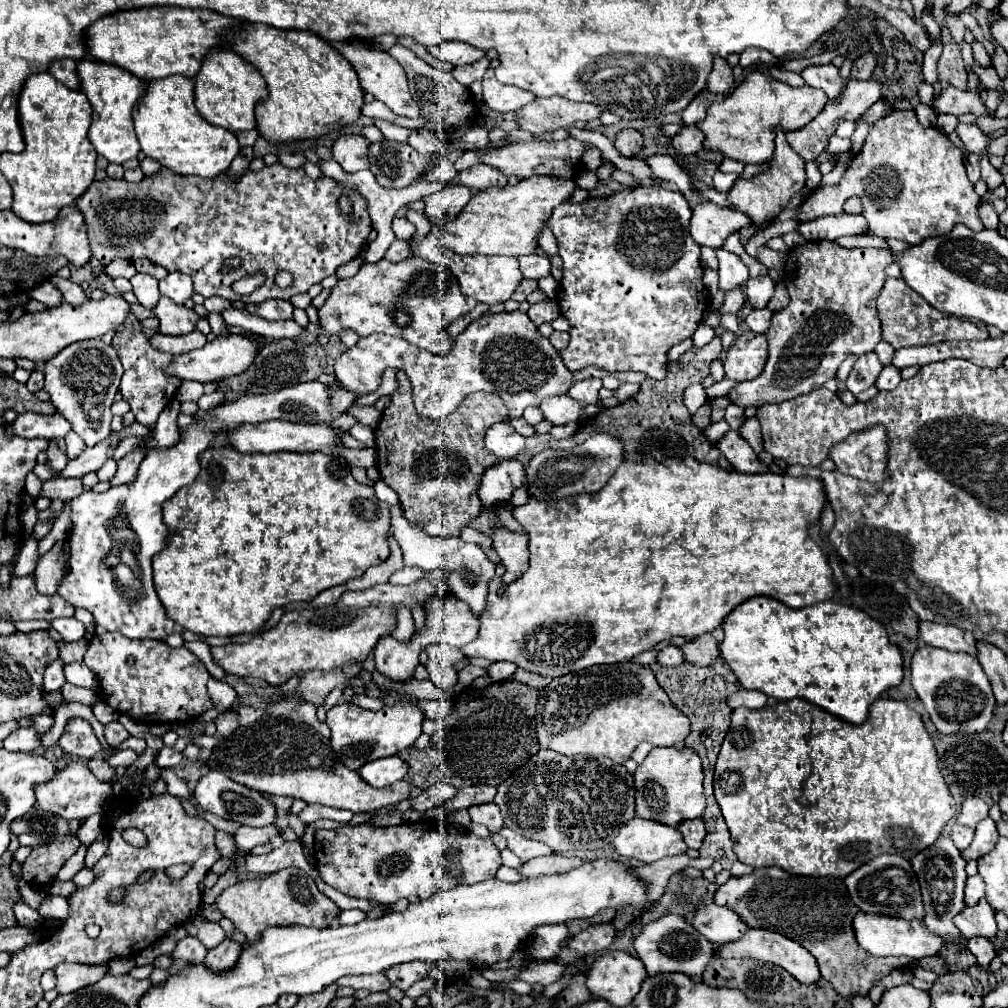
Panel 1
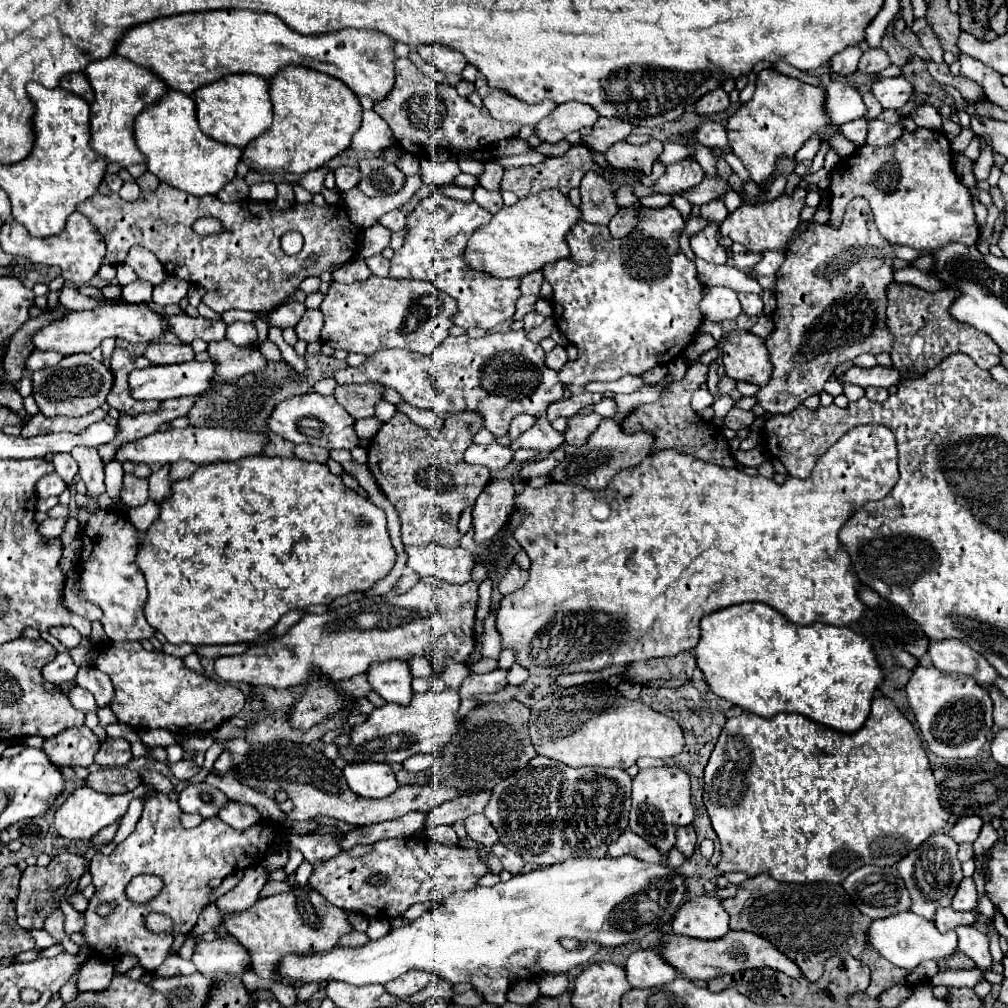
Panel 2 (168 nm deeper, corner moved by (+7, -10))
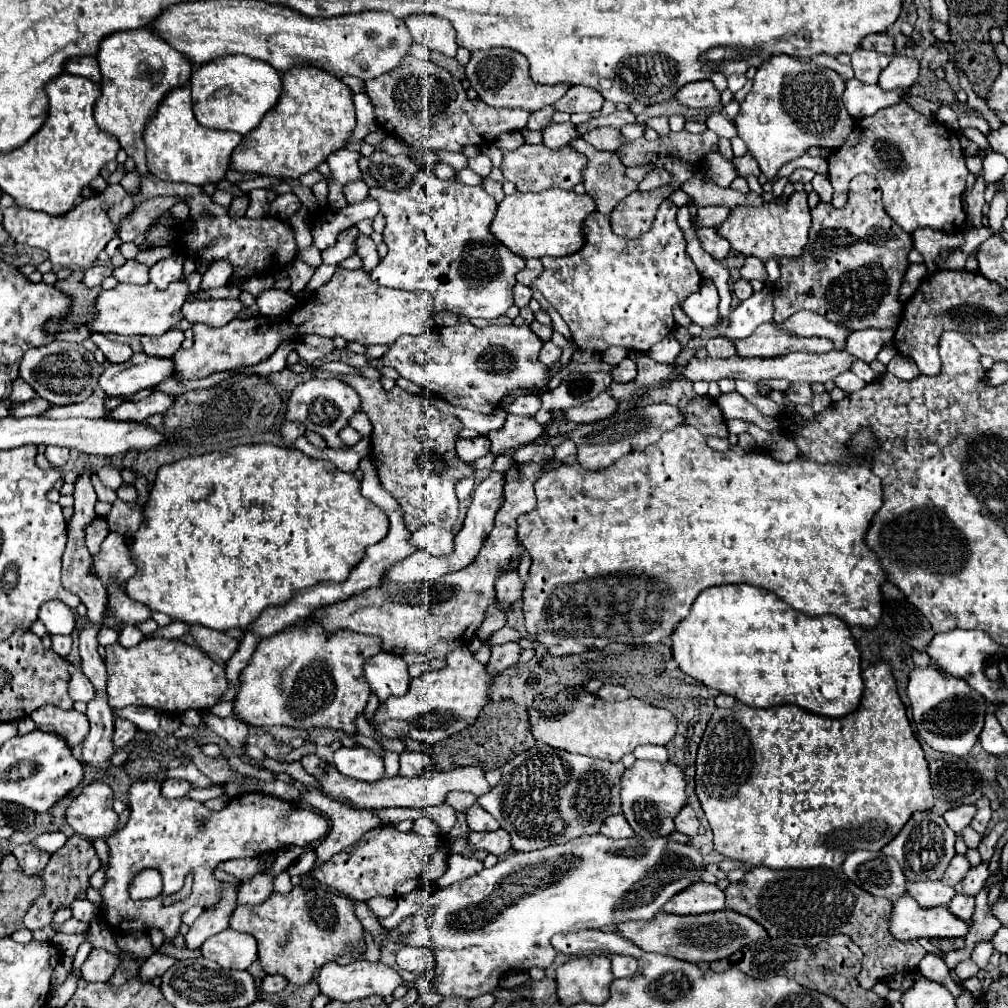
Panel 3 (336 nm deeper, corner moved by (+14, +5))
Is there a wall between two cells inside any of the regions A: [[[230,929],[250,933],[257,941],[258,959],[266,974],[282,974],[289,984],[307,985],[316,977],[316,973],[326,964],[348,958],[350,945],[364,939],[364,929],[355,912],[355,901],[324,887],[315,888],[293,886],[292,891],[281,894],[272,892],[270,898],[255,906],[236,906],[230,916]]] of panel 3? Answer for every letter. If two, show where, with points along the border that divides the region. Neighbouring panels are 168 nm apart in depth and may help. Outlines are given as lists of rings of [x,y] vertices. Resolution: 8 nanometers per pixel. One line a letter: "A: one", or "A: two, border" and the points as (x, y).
A: one

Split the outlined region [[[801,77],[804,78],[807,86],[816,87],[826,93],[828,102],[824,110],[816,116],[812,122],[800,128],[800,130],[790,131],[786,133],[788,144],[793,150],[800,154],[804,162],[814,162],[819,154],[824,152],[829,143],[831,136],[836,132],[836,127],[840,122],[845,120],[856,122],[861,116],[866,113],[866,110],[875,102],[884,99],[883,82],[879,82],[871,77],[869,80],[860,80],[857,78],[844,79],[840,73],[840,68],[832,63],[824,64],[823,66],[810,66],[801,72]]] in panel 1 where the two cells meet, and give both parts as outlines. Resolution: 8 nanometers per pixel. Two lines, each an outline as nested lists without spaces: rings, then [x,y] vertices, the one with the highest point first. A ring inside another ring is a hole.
[[[832,63],[807,67],[801,72],[801,77],[807,86],[824,91],[828,101],[839,99],[848,81],[841,75],[840,68]]]
[[[850,77],[839,99],[828,101],[824,110],[822,110],[812,122],[804,126],[804,128],[786,133],[787,142],[796,153],[800,154],[805,163],[814,162],[814,160],[818,158],[818,155],[824,152],[840,122],[844,122],[845,120],[856,122],[866,113],[866,110],[868,110],[870,106],[884,99],[884,96],[883,82],[879,82],[873,77],[869,80],[860,80]]]

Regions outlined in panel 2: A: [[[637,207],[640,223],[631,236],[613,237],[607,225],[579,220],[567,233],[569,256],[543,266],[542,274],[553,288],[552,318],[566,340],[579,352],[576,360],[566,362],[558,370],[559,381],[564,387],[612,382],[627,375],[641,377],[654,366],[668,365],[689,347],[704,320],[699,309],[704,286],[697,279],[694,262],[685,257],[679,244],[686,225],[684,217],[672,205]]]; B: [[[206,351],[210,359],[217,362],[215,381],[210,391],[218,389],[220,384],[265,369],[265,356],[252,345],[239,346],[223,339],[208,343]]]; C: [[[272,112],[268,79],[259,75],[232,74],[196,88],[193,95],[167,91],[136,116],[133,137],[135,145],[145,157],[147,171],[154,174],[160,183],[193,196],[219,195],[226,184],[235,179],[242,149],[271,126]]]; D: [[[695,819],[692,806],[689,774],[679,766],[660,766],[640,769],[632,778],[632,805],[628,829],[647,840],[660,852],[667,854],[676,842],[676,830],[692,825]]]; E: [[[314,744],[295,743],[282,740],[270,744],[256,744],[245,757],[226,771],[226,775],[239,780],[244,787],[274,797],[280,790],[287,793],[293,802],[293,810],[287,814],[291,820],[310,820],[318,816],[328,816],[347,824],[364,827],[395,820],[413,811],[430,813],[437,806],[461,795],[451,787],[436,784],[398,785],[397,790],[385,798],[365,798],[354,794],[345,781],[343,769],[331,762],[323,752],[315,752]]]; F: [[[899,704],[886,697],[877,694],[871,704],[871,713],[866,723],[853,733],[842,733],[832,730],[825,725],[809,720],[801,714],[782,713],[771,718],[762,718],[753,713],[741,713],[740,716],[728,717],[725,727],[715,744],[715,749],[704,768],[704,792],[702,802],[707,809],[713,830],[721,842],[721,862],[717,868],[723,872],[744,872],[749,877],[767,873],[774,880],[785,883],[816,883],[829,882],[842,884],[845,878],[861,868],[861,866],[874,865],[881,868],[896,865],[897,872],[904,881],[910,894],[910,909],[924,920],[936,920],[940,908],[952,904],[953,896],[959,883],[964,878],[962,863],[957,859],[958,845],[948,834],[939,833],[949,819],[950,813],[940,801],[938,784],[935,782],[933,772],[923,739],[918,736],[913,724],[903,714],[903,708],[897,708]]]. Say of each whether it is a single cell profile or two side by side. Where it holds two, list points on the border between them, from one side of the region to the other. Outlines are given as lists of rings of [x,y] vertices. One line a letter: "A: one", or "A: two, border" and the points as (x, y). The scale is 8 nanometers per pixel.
A: one
B: one
C: two, border (192, 95), (198, 127), (206, 135), (241, 149)
D: one
E: one
F: two, border (938, 832), (933, 833), (915, 847), (896, 865)

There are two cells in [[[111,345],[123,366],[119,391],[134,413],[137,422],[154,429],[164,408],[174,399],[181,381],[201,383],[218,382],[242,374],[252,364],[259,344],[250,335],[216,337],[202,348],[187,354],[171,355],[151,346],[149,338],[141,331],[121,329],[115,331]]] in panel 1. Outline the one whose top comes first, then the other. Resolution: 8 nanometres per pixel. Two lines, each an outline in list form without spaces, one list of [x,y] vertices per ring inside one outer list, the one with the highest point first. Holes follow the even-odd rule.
[[[121,329],[115,331],[111,345],[123,366],[119,391],[134,413],[137,422],[154,429],[164,408],[174,399],[180,386],[180,379],[164,374],[163,366],[170,363],[172,355],[151,346],[149,338],[141,331]]]
[[[231,335],[216,337],[202,348],[191,350],[187,354],[172,355],[170,363],[163,366],[164,374],[180,379],[180,381],[201,383],[218,382],[242,374],[252,364],[259,344],[250,335]]]

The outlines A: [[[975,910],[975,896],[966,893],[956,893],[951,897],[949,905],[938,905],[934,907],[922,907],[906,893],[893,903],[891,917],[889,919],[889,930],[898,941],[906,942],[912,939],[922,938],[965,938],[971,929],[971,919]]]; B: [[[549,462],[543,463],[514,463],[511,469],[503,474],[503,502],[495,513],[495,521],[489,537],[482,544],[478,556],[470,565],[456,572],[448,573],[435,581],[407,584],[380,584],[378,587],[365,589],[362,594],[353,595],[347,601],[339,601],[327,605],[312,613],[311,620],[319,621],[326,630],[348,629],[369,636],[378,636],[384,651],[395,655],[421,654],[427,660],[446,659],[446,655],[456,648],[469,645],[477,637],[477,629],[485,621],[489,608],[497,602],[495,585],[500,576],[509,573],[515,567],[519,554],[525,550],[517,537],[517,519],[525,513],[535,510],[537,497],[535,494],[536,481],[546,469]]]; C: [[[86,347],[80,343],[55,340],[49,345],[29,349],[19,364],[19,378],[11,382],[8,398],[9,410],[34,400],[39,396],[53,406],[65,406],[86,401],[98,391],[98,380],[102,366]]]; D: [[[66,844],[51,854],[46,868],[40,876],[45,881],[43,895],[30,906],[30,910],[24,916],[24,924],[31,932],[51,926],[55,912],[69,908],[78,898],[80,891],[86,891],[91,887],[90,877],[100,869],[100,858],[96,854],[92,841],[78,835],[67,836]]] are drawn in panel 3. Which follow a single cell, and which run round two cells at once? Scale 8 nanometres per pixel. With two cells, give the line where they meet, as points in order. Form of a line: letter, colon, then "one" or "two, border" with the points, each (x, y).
A: two, border (948, 906), (947, 908), (953, 914), (970, 922)
B: one
C: two, border (19, 378), (29, 386), (37, 395)
D: one

